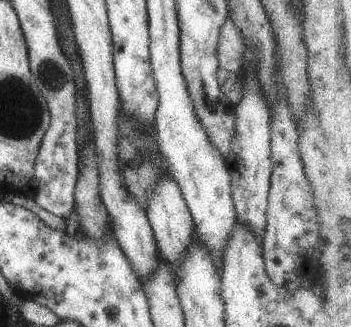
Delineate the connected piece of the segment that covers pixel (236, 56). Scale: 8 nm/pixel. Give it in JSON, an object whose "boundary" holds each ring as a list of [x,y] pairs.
{"boundary":[[[224,18],[218,31],[218,44],[216,44],[216,58],[218,69],[238,73],[242,66],[242,50],[244,42],[242,35],[230,18]]]}

